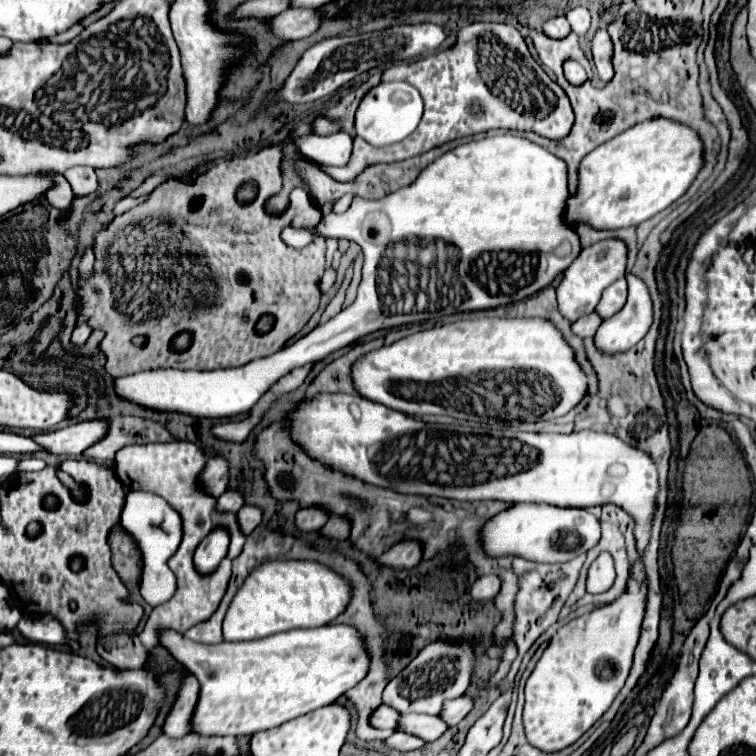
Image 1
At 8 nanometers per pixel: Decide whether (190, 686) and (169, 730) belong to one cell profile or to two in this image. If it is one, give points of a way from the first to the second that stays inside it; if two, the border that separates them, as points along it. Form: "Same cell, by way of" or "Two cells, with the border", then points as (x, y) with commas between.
Same cell, by way of (186, 708)

